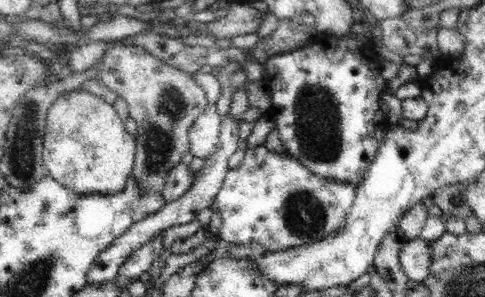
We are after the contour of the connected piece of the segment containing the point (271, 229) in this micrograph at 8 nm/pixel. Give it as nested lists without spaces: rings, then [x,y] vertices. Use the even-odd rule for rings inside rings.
[[[264,145],[248,146],[240,166],[226,172],[211,208],[221,215],[221,239],[235,245],[247,244],[253,240],[259,242],[264,250],[277,252],[315,242],[343,230],[355,195],[356,188],[353,183],[339,183],[315,174],[287,152],[275,153]]]

